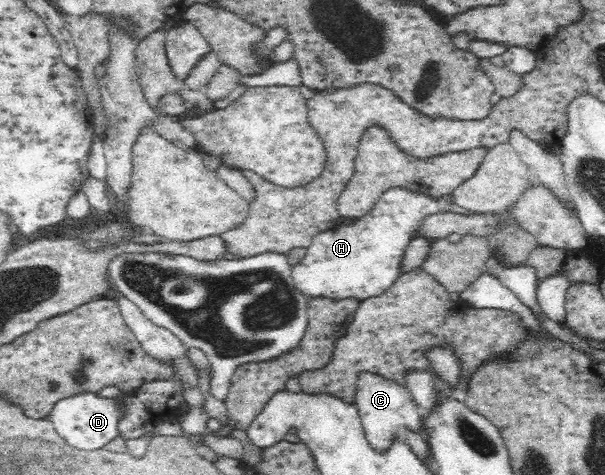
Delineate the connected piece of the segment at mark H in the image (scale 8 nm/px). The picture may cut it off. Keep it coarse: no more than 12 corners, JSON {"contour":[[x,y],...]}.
{"contour":[[389,187],[292,266],[312,298],[357,303],[400,277],[432,194]]}

